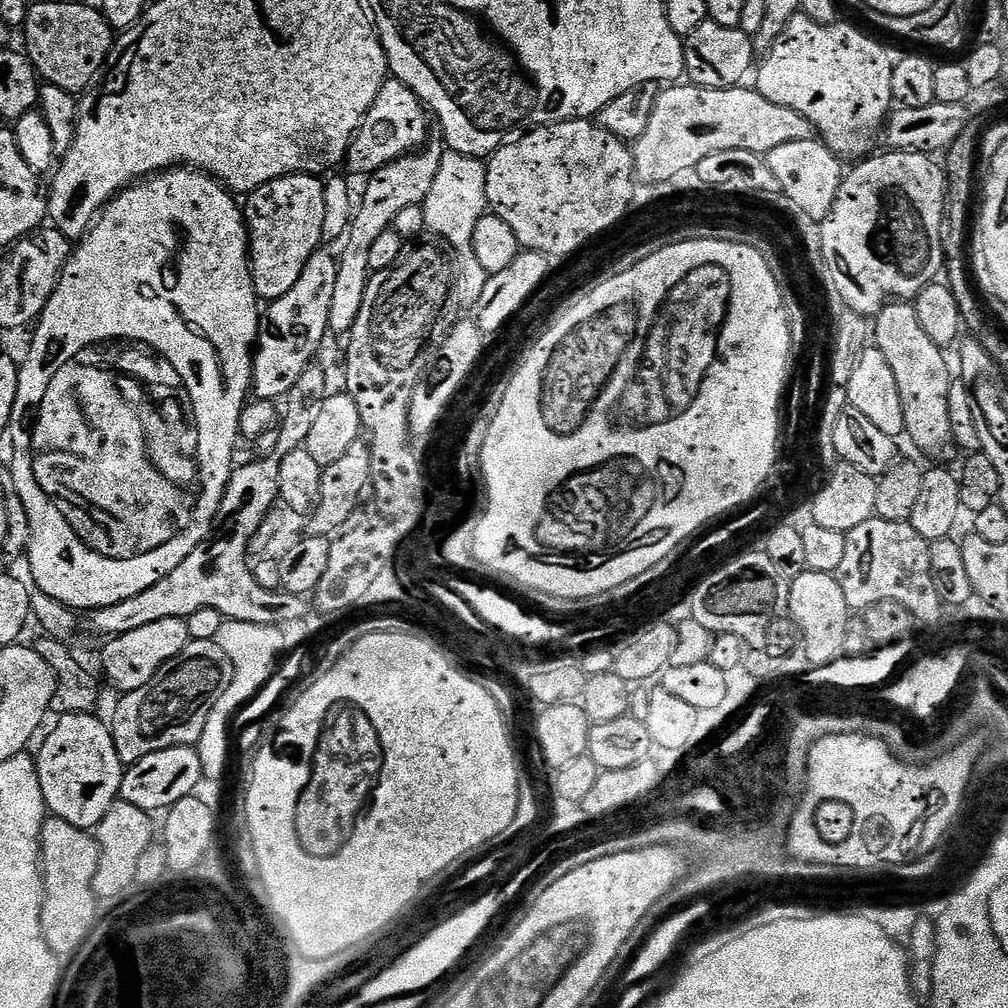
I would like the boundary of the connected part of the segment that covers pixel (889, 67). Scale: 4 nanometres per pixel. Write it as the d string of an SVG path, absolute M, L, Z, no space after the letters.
M797 14L790 18L790 22L786 26L786 30L782 30L782 34L776 39L776 43L772 45L770 51L763 57L764 60L759 61L758 67L755 69L754 87L757 92L762 94L762 98L766 98L770 102L778 102L778 106L790 106L790 110L796 110L798 114L802 114L802 118L806 118L812 124L813 129L818 133L819 139L827 144L830 151L834 155L840 157L841 161L859 162L873 151L872 143L876 140L876 131L885 127L886 121L893 111L894 99L892 96L891 78L894 65L893 58L888 57L888 52L875 40L872 36L867 36L864 32L859 32L852 24L840 24L841 22L833 22L830 24L819 24L814 22L810 17L803 14Z

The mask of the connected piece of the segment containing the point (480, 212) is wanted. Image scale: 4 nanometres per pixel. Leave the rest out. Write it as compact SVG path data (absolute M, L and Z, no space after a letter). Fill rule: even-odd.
M445 151L444 157L440 159L438 174L434 174L434 184L430 186L430 192L426 194L422 205L427 231L437 232L454 250L458 279L454 286L455 301L457 299L464 307L472 309L479 305L490 275L479 262L473 248L474 226L486 215L489 207L486 194L487 173L488 169L481 157Z

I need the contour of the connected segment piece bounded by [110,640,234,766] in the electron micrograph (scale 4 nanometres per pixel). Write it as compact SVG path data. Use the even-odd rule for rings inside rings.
M192 640L181 655L162 665L146 686L119 697L110 727L121 764L133 764L146 754L174 746L199 745L214 702L226 694L233 678L234 666L220 644L215 640Z

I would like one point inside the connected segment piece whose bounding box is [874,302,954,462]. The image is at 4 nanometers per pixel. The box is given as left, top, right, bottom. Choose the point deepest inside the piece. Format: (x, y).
(920, 369)

